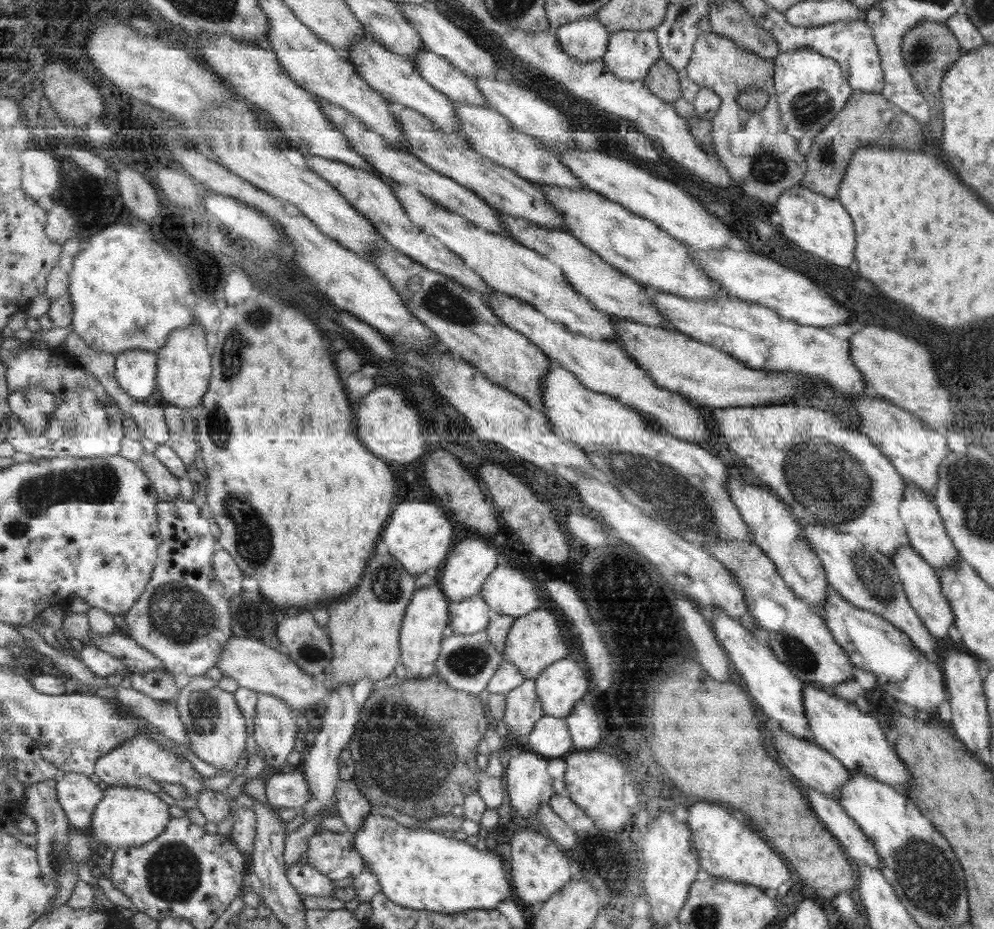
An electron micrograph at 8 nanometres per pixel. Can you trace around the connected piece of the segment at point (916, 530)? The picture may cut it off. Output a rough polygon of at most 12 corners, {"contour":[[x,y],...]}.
{"contour":[[905,482],[897,511],[909,547],[934,570],[959,551],[926,493]]}

